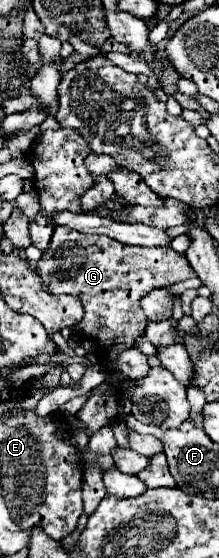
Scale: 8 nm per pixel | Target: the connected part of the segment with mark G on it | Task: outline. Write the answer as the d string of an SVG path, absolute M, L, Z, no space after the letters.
M56 226L48 250L42 252L42 258L36 266L40 278L44 278L44 288L50 294L70 294L80 298L84 306L84 318L72 328L82 336L96 338L98 348L102 348L102 368L106 370L106 380L90 392L90 398L78 410L76 418L84 424L82 432L92 436L96 430L110 426L118 420L120 404L120 370L116 360L120 352L134 348L136 342L144 336L146 316L140 310L138 302L154 288L166 284L194 278L196 272L186 262L184 256L172 248L144 248L144 246L126 246L108 236L82 234L68 226Z

